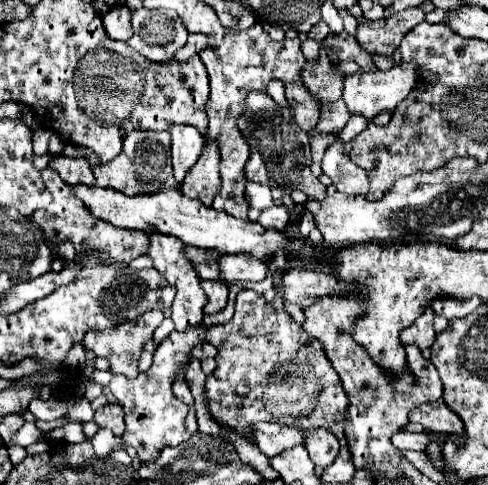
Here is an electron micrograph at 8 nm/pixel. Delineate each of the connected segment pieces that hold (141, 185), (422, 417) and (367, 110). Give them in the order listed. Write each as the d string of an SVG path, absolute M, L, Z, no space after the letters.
M130 132L124 138L124 148L118 158L108 164L94 166L96 186L126 192L126 196L142 192L158 192L164 186L176 186L170 168L170 132Z
M440 398L436 402L420 404L414 412L410 412L410 422L418 422L424 426L424 430L432 436L442 436L442 440L450 434L462 434L464 422L458 418L456 412L452 412L446 402Z
M400 64L386 72L376 70L376 72L348 74L348 76L344 76L344 102L350 110L350 114L360 114L368 122L372 122L376 118L376 114L380 114L382 110L394 110L396 104L400 100L404 100L414 86L418 86L418 82L420 82L420 76L418 76L414 64Z

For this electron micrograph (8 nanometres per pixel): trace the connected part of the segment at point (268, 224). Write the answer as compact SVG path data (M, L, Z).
M272 206L268 210L262 210L258 222L264 226L264 228L272 228L272 230L284 230L286 224L288 224L288 212L284 206Z

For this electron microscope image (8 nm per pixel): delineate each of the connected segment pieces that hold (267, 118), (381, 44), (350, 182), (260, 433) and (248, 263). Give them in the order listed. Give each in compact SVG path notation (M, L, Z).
M250 92L246 98L246 110L236 118L236 126L244 134L250 146L250 158L244 166L244 178L248 182L264 184L270 188L284 188L286 192L300 190L314 200L326 198L326 186L310 172L310 140L308 134L292 120L286 106L280 106L268 96L268 92Z
M406 8L388 18L380 18L374 22L362 22L358 24L356 40L360 48L370 56L394 56L404 34L408 34L424 18L426 18L424 10Z
M342 142L330 146L322 158L322 170L332 178L338 192L344 194L366 194L368 192L368 176L356 166L342 148Z
M262 422L254 428L254 440L260 452L264 452L266 456L274 456L286 448L302 444L302 434L300 430L282 426L278 422Z
M220 256L218 268L228 288L236 282L260 282L268 270L266 264L258 264L252 256Z

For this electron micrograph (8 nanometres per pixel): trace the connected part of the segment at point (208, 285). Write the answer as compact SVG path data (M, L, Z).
M202 280L200 282L202 290L208 296L208 302L204 306L204 314L216 314L220 310L224 310L226 302L228 302L228 290L222 288L222 282L214 282L214 280Z

